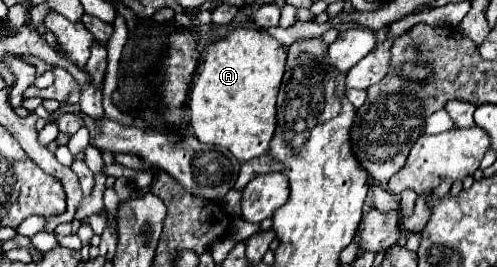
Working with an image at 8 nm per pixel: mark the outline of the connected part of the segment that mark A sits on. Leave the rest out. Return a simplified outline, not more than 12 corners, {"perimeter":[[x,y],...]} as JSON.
{"perimeter":[[231,29],[201,53],[191,129],[239,161],[275,131],[285,47]]}

